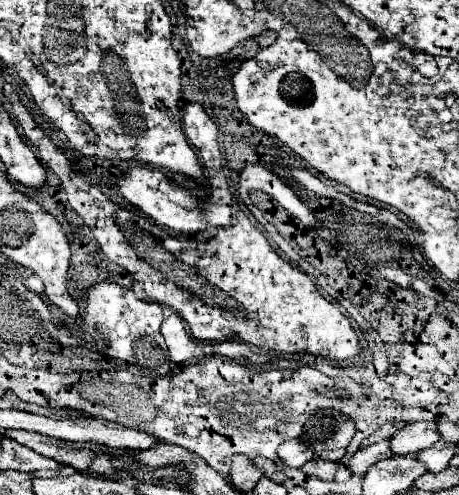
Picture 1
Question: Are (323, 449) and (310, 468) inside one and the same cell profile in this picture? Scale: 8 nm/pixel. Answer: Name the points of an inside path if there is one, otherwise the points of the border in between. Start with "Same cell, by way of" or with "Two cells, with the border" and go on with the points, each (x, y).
Two cells, with the border (316, 456), (322, 457), (324, 460), (333, 460), (334, 462), (338, 462)

